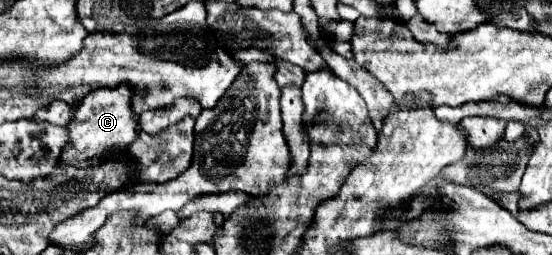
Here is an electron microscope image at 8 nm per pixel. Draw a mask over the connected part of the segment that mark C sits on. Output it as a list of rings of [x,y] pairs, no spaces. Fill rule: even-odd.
[[[120,83],[114,89],[98,89],[88,93],[82,101],[74,105],[72,111],[72,123],[70,123],[70,141],[66,143],[64,151],[60,153],[58,163],[54,165],[58,171],[66,167],[76,167],[76,169],[86,169],[94,167],[104,159],[106,151],[112,149],[122,149],[128,147],[136,139],[136,117],[130,109],[130,97],[134,95],[134,89],[128,87],[128,83]]]

